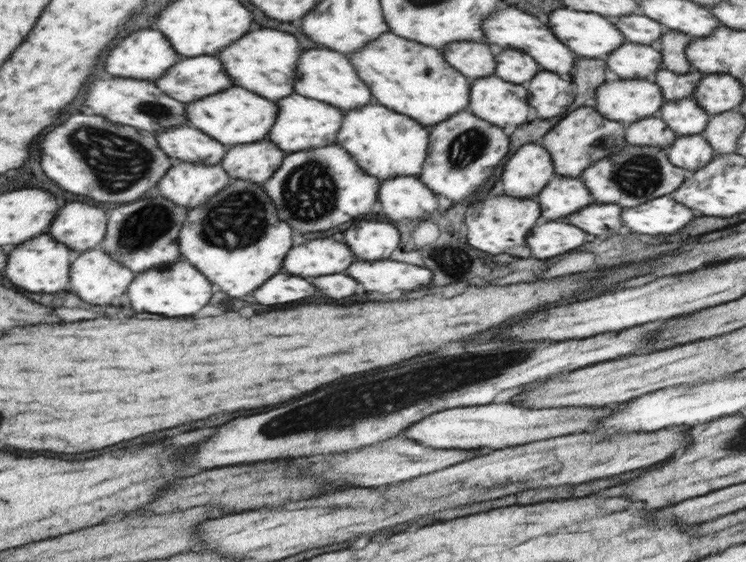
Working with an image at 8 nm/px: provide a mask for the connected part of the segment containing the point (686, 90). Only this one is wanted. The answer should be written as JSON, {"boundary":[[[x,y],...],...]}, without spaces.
{"boundary":[[[661,67],[652,80],[661,87],[667,101],[691,97],[702,77],[703,73],[698,70],[692,70],[686,74],[676,74]]]}

